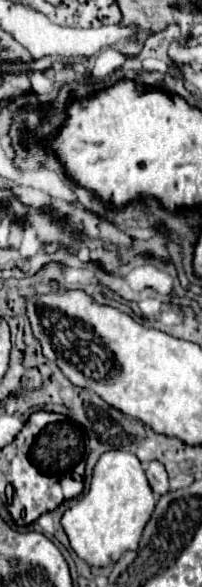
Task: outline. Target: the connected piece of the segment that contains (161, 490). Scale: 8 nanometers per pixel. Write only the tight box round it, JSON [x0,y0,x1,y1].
[146,461,170,495]

